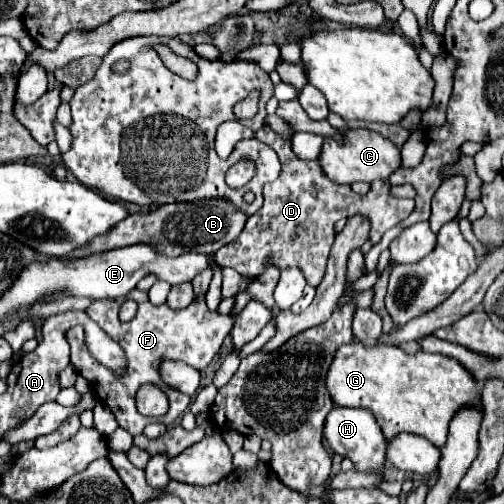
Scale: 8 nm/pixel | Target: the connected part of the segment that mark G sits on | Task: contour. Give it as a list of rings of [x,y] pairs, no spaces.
[[[355,340],[351,344],[341,346],[333,358],[333,364],[329,366],[325,382],[327,382],[327,392],[335,406],[365,408],[373,412],[385,438],[393,438],[397,432],[411,432],[411,434],[427,438],[437,448],[441,448],[447,440],[447,430],[449,430],[449,422],[453,414],[461,406],[481,404],[477,382],[461,364],[457,364],[455,358],[449,358],[443,354],[425,354],[425,352],[407,354],[403,348],[387,346],[387,344],[377,344],[373,348],[367,348]]]

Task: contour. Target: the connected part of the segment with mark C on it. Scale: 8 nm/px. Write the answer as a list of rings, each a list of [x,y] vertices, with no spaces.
[[[349,128],[349,130],[339,130],[343,136],[343,144],[339,144],[335,138],[327,136],[319,154],[319,164],[325,172],[325,176],[335,182],[335,184],[353,184],[357,180],[373,182],[377,178],[387,178],[391,176],[397,168],[401,168],[401,156],[399,148],[391,144],[387,138],[381,134],[367,130],[367,128]]]

